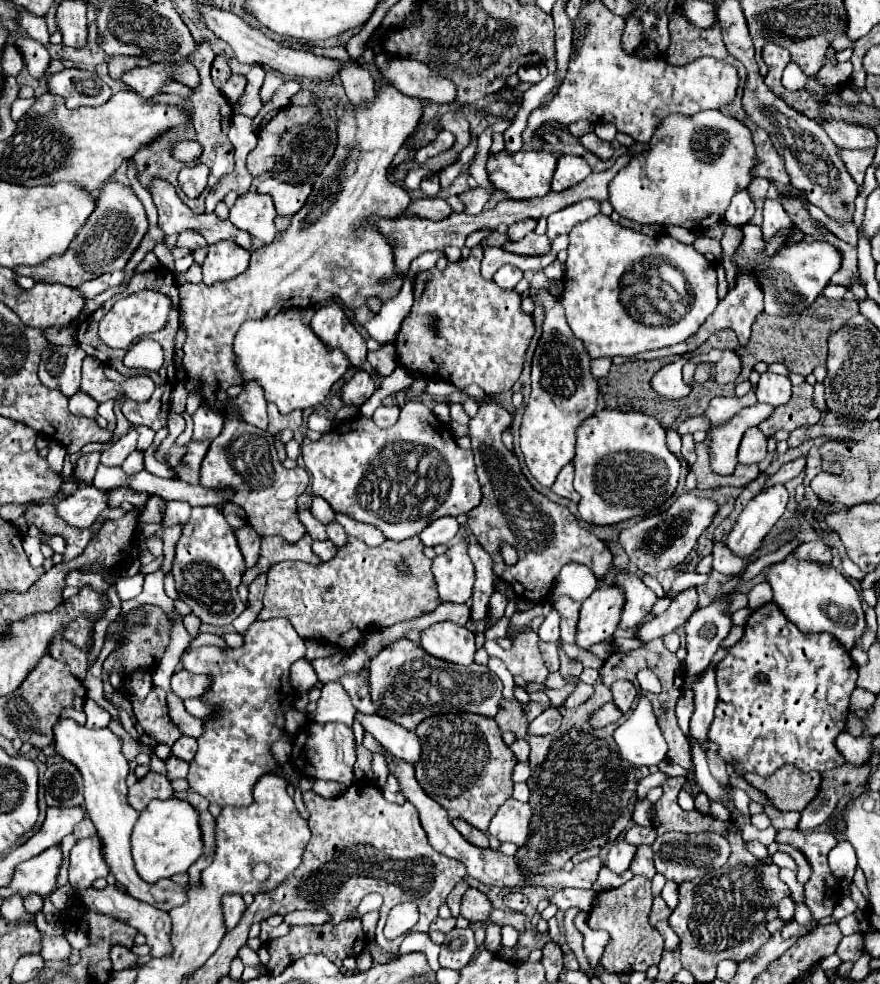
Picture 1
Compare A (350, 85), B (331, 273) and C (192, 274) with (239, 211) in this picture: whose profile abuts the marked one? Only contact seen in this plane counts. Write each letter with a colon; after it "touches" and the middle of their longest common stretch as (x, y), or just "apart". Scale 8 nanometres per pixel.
A: apart
B: touches (272, 240)
C: apart

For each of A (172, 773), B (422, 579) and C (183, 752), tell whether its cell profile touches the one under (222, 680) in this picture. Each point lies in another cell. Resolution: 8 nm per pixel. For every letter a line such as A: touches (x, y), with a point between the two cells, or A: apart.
A: touches (188, 769)
B: touches (288, 621)
C: touches (195, 751)

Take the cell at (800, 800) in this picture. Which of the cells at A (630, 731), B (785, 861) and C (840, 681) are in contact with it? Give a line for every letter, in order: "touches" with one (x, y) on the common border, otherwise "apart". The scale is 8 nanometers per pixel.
A: apart
B: apart
C: touches (779, 768)

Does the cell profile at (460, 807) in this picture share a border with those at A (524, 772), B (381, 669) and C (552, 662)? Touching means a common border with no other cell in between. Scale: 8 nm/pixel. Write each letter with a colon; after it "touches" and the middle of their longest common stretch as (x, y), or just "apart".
A: touches (512, 772)
B: touches (452, 712)
C: apart

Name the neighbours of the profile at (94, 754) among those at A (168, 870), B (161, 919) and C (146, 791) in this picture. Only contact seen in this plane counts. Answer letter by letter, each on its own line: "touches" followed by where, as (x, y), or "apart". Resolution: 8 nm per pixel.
A: touches (133, 859)
B: touches (145, 901)
C: touches (130, 802)

